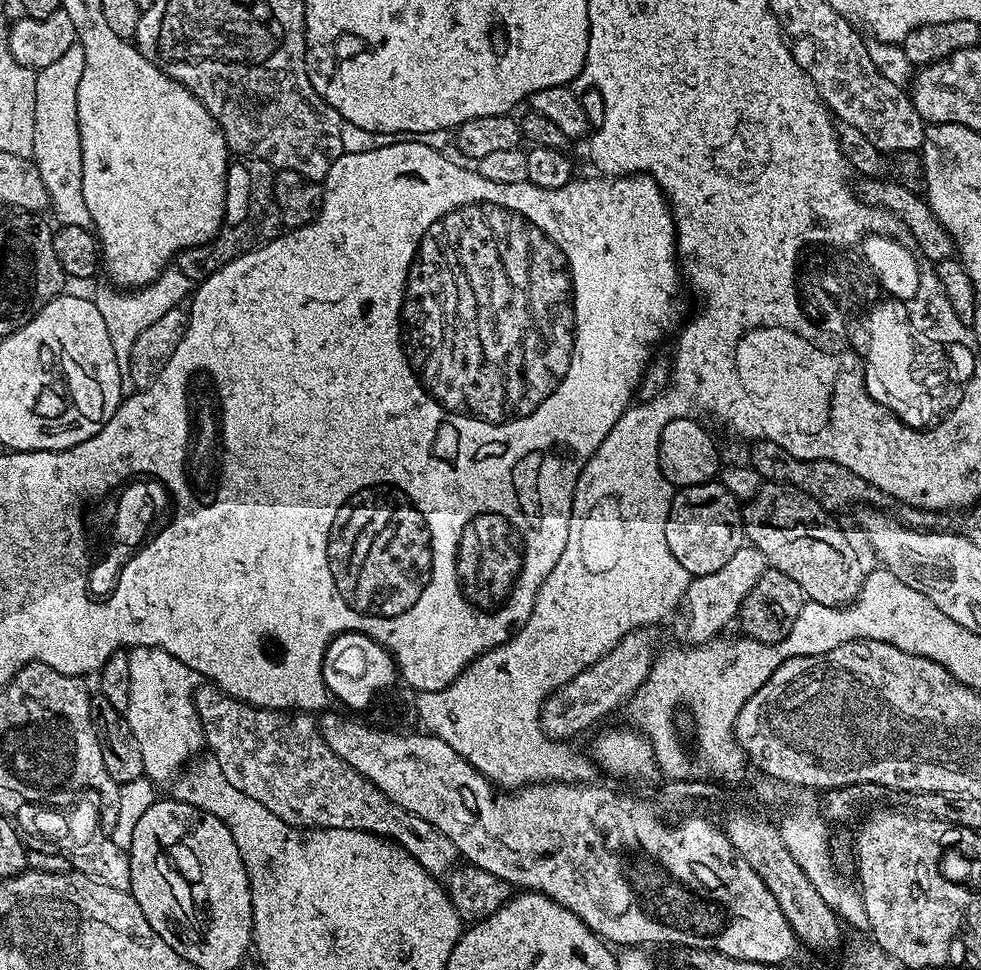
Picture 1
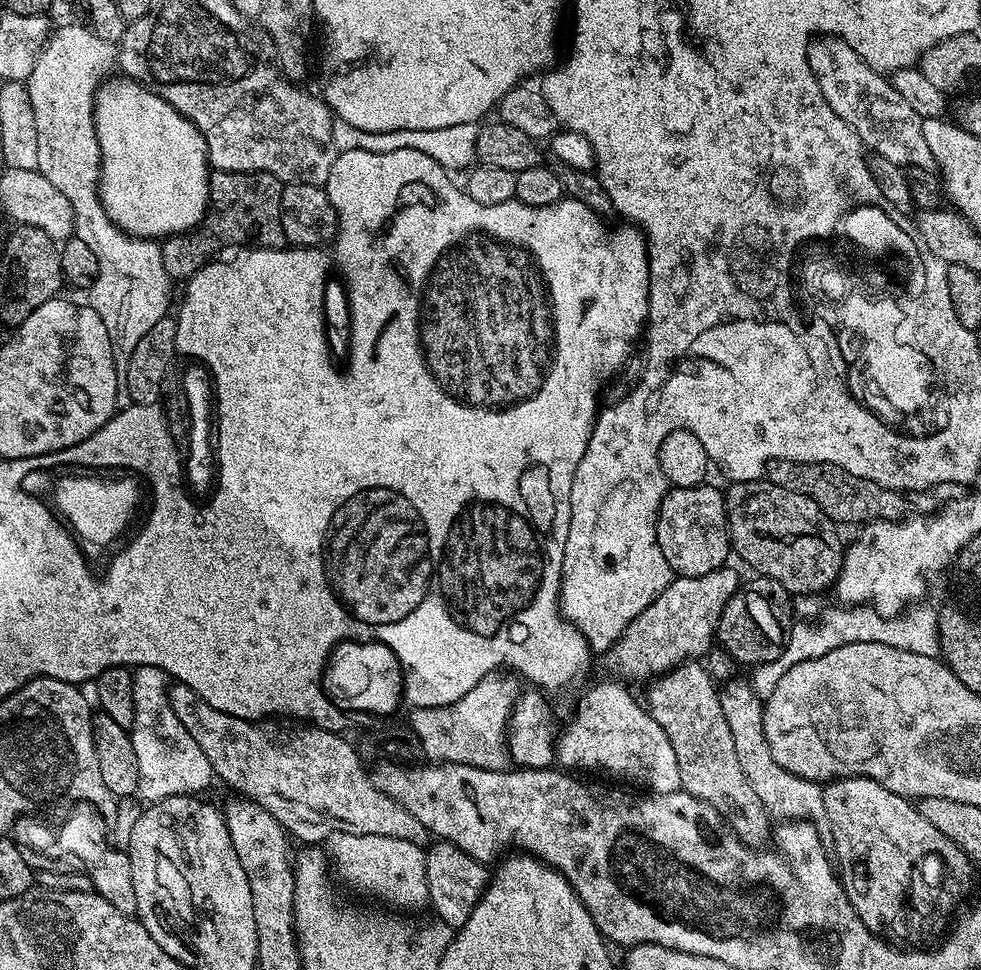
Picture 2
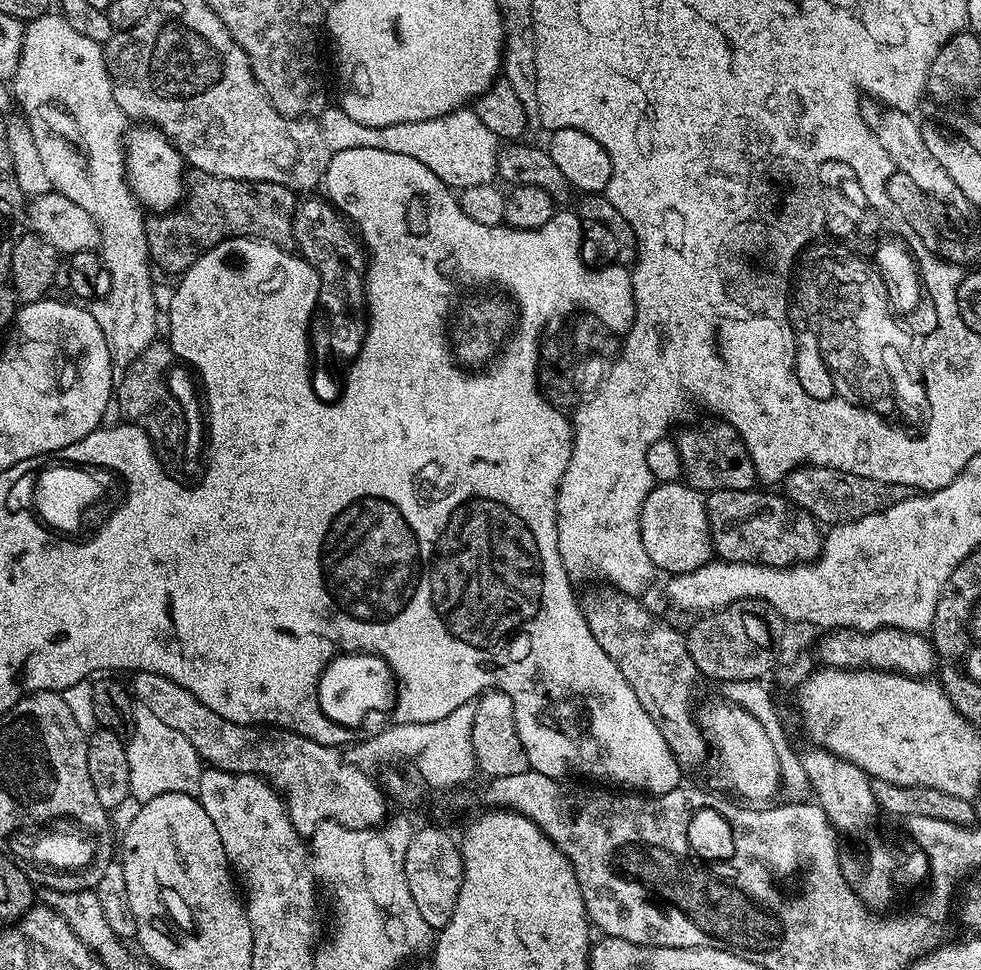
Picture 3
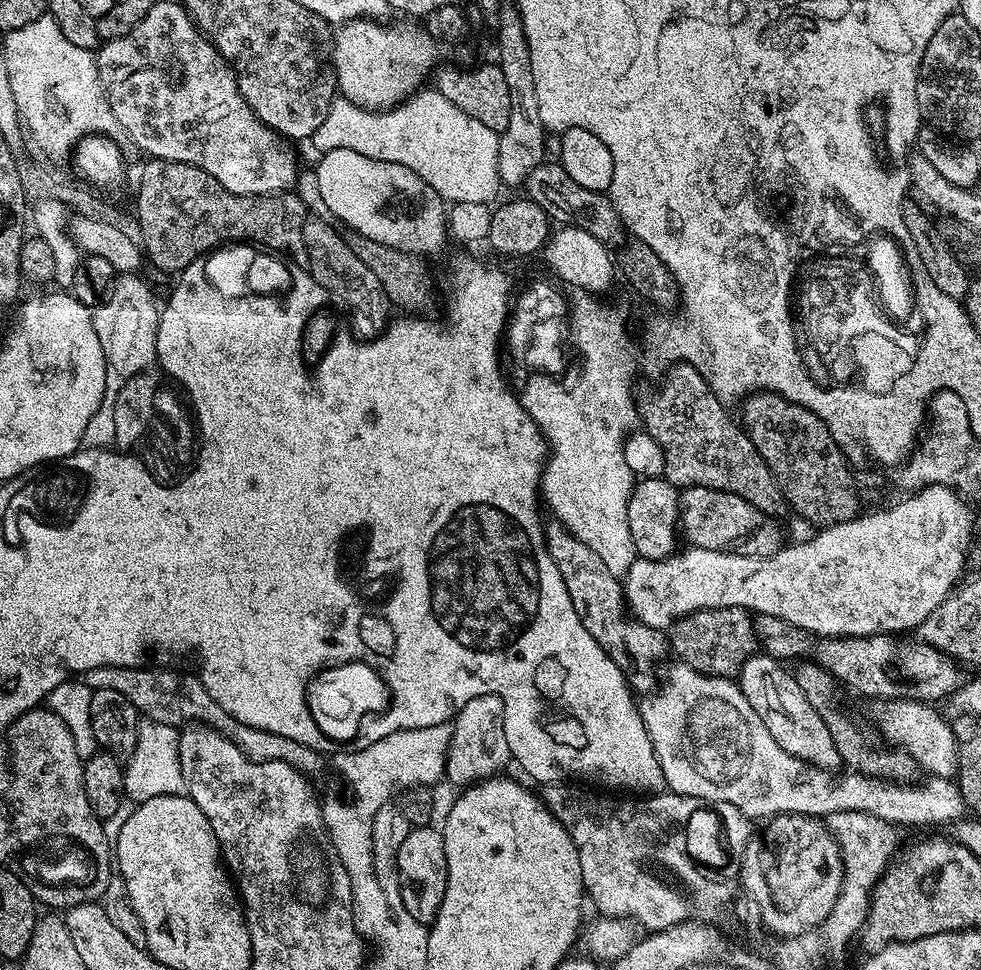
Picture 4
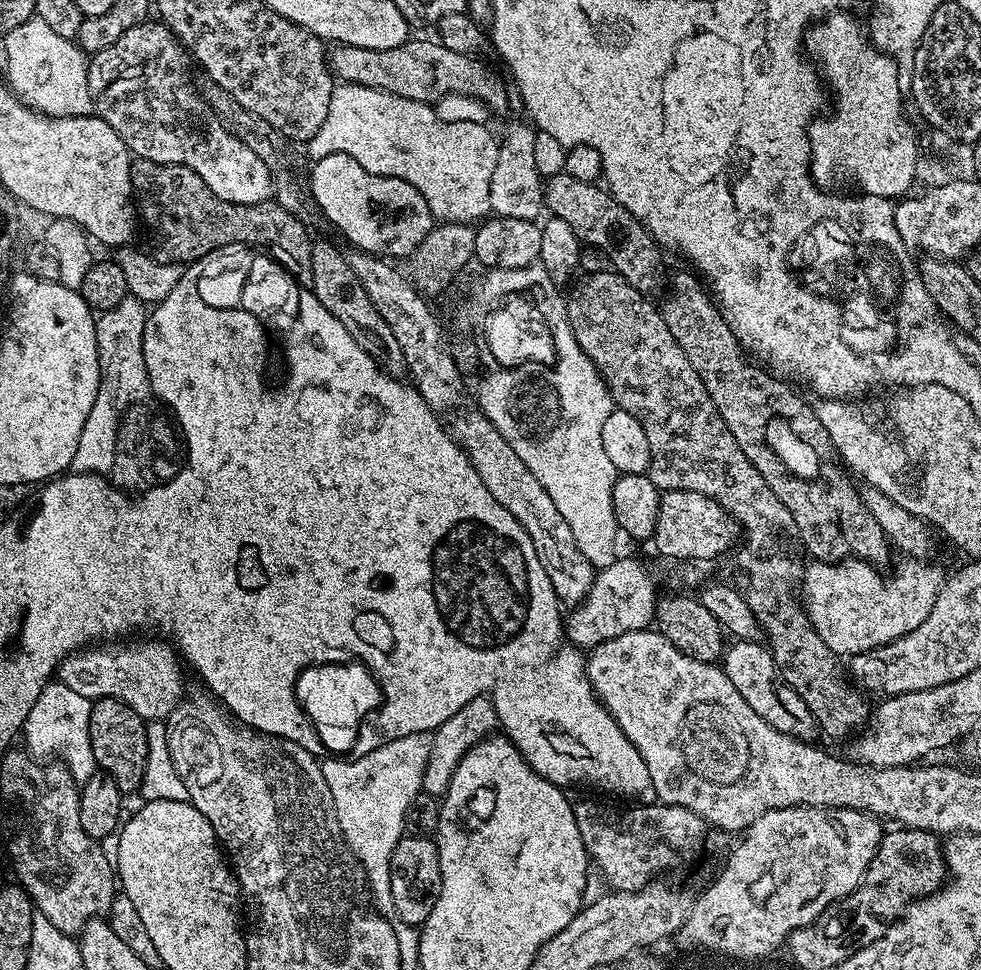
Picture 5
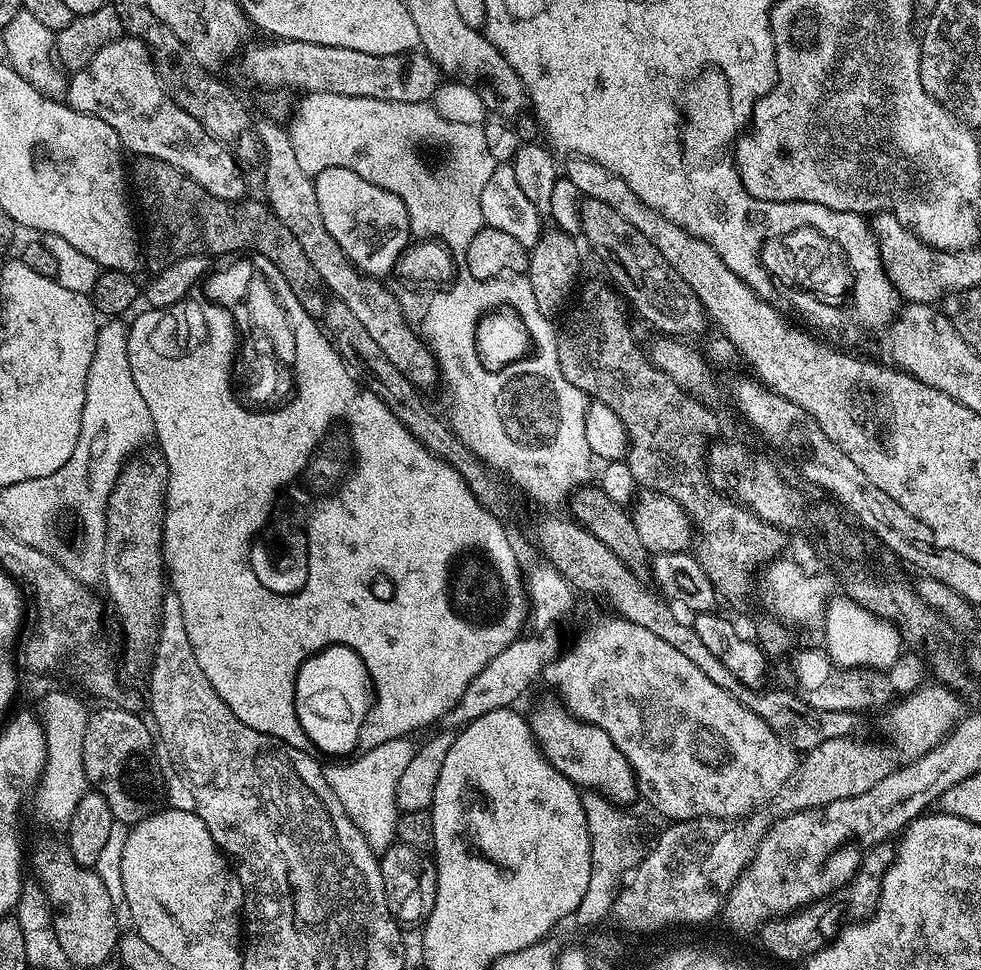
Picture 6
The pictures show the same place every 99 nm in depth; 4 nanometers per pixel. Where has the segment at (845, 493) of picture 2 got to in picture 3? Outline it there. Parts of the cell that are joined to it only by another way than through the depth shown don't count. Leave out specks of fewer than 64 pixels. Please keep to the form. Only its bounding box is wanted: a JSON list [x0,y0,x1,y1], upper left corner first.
[782,465,920,526]

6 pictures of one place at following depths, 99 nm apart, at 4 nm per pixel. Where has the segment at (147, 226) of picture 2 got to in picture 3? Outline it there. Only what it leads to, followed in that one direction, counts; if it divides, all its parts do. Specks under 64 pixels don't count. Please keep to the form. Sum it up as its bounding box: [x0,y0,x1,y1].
[124,126,186,213]

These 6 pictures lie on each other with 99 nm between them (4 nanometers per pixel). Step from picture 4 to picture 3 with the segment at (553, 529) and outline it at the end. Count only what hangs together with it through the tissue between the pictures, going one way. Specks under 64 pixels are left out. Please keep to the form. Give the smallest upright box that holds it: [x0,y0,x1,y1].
[582,586,710,765]

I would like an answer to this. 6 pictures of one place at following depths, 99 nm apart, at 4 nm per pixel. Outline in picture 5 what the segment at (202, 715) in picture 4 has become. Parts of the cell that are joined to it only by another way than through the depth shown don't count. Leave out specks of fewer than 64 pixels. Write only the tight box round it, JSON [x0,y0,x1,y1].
[58,639,186,722]

